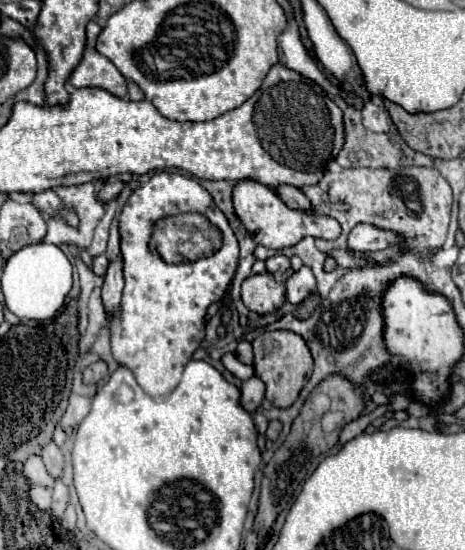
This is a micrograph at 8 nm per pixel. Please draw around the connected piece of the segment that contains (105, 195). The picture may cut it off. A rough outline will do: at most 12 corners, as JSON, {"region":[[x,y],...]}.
{"region":[[110,181],[98,193],[102,203],[116,199],[124,181]]}

